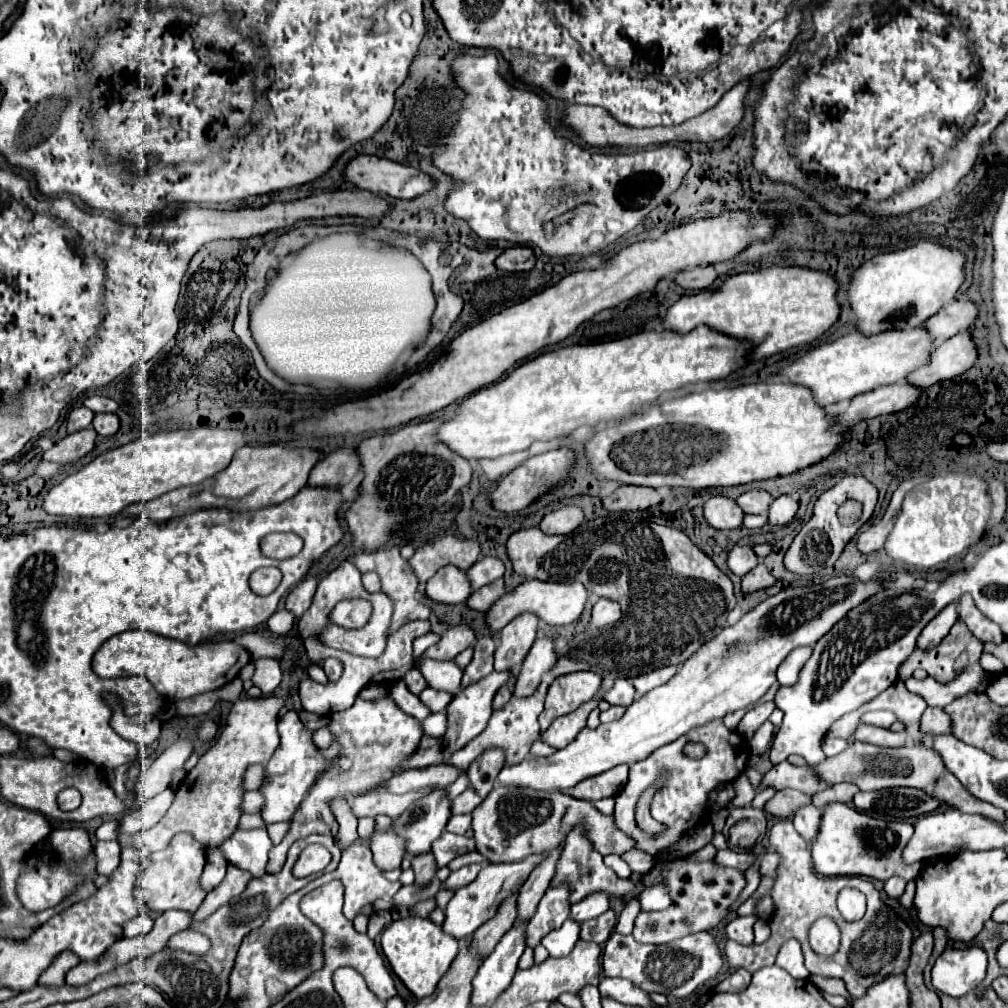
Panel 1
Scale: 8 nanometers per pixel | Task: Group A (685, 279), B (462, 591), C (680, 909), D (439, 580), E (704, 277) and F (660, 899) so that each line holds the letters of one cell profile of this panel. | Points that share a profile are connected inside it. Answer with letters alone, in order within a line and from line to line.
A E
B D
C
F

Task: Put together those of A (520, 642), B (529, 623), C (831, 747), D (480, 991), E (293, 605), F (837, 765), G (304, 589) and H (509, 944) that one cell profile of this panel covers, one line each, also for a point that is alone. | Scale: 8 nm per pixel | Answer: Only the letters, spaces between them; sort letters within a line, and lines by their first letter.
A B
C
D H
E G
F

